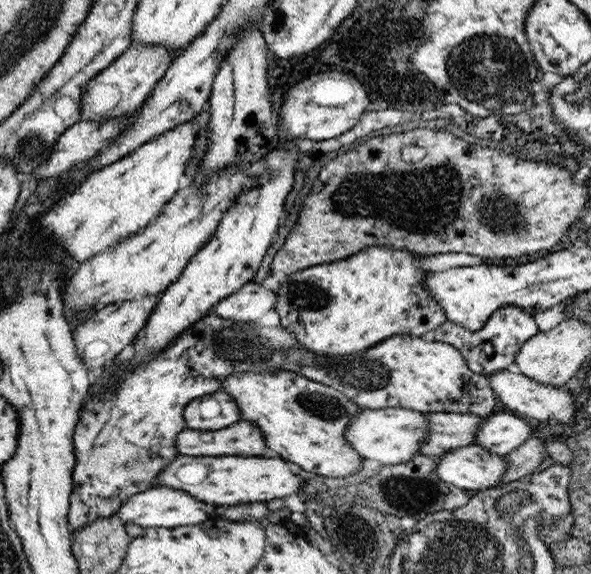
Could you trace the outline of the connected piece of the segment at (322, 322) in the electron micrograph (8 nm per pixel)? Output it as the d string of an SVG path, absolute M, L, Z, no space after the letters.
M365 247L355 255L331 263L309 266L288 275L277 289L274 311L280 317L280 325L295 335L297 343L317 355L349 355L361 353L395 335L407 333L420 337L427 331L437 329L447 321L445 311L433 301L429 291L423 287L427 274L420 266L420 257L413 251L389 249L389 247Z

